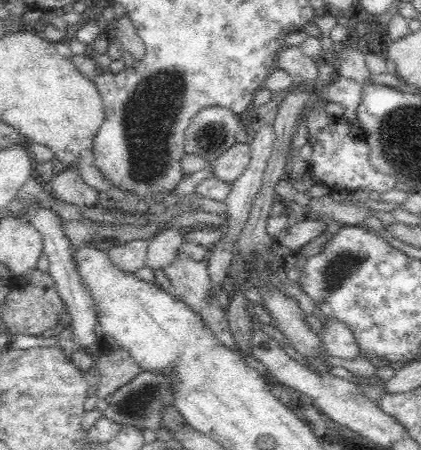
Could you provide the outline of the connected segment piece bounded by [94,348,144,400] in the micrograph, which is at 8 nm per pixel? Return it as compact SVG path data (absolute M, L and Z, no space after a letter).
M118 348L106 356L96 352L96 368L100 370L100 376L98 384L94 386L94 392L98 394L100 400L104 400L110 392L130 382L134 376L138 376L144 370L124 348Z

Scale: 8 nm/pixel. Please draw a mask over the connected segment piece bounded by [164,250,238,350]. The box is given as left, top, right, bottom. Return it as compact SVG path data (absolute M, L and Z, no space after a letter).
M176 250L174 256L176 256L176 258L172 260L172 264L164 268L164 274L166 274L166 278L168 278L170 284L172 284L174 296L182 296L184 302L186 302L186 306L188 306L192 312L196 312L196 314L206 322L208 330L214 334L216 344L220 344L220 346L224 346L224 348L228 348L228 350L238 350L238 346L236 346L236 342L234 342L234 336L232 336L232 330L230 330L230 322L228 322L226 310L224 310L224 302L218 304L218 306L214 306L214 304L208 302L208 290L210 290L208 262L206 262L206 260L196 262L196 260L192 260L188 254L184 254L182 250Z

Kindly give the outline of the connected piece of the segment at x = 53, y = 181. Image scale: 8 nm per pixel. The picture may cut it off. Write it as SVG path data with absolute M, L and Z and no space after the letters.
M68 166L68 170L50 174L46 184L52 188L52 194L66 202L66 204L78 204L78 206L92 206L98 200L98 190L88 186L74 168Z

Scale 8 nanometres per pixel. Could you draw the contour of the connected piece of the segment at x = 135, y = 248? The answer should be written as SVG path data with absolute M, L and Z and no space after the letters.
M132 240L132 242L126 242L126 244L114 246L114 248L106 250L104 254L108 256L112 270L134 276L138 270L146 268L148 246L150 246L150 240Z

